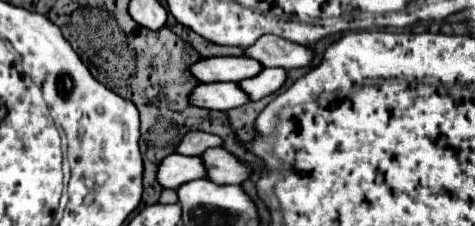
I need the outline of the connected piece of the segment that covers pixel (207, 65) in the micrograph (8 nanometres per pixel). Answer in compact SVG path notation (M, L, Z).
M246 55L242 57L210 57L200 59L190 67L192 75L200 83L214 83L214 81L234 81L240 83L244 79L256 77L264 65L260 65L256 59L250 59Z

